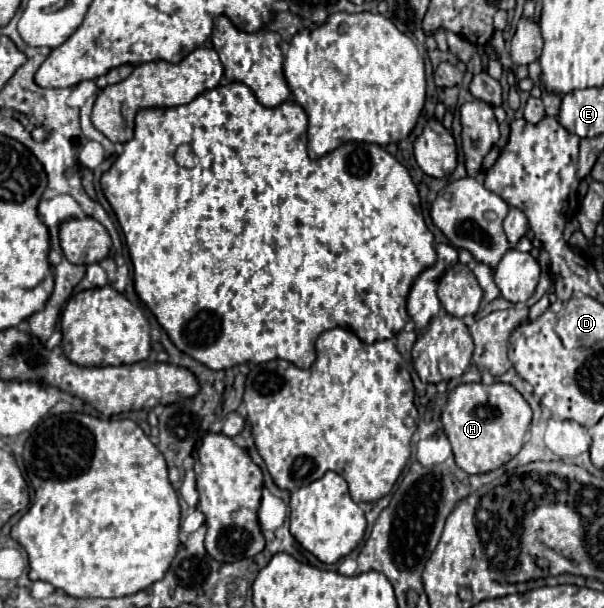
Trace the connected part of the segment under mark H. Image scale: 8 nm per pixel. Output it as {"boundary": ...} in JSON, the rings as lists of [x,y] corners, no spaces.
{"boundary":[[[495,382],[495,384],[461,384],[455,390],[449,392],[447,404],[443,408],[441,414],[441,422],[443,422],[443,430],[453,446],[453,456],[455,462],[461,470],[465,470],[467,474],[485,474],[491,470],[501,468],[505,462],[509,462],[523,446],[523,436],[529,430],[531,424],[531,408],[525,402],[525,398],[509,384],[503,382]]]}

